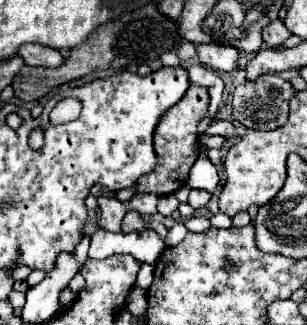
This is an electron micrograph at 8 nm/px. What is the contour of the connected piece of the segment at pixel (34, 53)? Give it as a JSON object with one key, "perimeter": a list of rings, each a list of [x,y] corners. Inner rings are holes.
{"perimeter":[[[24,44],[18,54],[24,58],[28,66],[44,66],[44,68],[58,68],[64,62],[64,56],[58,50],[52,50],[42,44]]]}

